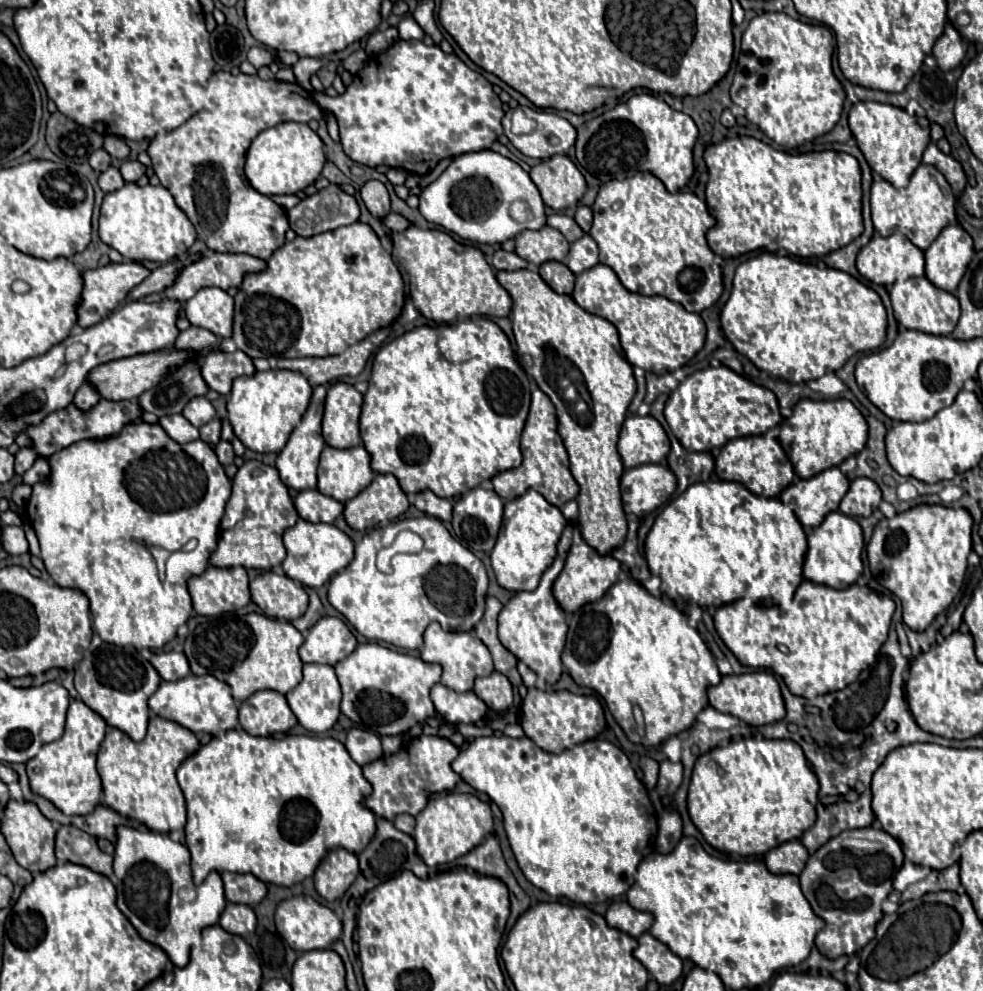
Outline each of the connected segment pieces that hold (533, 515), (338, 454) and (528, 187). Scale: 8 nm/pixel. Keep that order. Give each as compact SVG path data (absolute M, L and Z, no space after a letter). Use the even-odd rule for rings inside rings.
M529 489L525 495L507 501L503 513L503 525L497 543L491 551L491 567L497 583L509 591L533 591L543 575L543 571L553 563L557 555L557 543L567 525L563 513L547 503L543 495Z
M363 445L351 449L325 447L319 461L317 489L327 497L347 503L371 483L373 471L369 461L371 457Z
M491 149L459 155L431 185L423 189L419 195L419 211L429 223L441 225L461 239L485 245L503 243L523 229L541 229L545 225L545 203L529 173L523 171L519 163ZM513 201L525 201L533 217L517 223L509 215Z

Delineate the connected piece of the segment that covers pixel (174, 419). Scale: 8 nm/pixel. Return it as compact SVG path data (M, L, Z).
M165 415L159 419L159 425L177 443L189 443L199 439L199 429L193 427L183 415Z

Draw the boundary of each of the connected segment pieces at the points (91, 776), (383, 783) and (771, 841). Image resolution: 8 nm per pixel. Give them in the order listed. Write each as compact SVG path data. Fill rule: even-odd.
M71 701L67 725L61 739L45 745L37 757L27 762L27 777L31 791L49 799L65 815L89 815L101 803L101 777L95 769L97 749L105 737L105 721L85 703Z
M429 735L415 737L399 753L387 759L373 761L363 767L367 781L373 785L373 793L365 801L365 805L371 811L375 811L377 817L387 817L387 819L393 819L399 813L417 815L433 793L451 791L459 783L461 777L451 769L451 763L457 755L459 749L449 739L429 737Z
M741 739L721 749L713 749L701 755L693 768L693 777L689 783L687 811L693 825L703 833L705 841L723 851L737 853L743 857L765 855L773 847L799 839L815 823L815 805L817 805L819 781L811 771L801 747L785 739Z

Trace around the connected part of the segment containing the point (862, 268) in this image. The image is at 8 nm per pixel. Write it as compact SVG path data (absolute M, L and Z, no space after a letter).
M893 233L891 237L881 237L881 235L873 235L873 239L859 251L857 255L857 271L869 279L871 283L889 287L895 281L905 281L909 277L921 277L923 275L923 251L917 249L905 235L901 233Z

